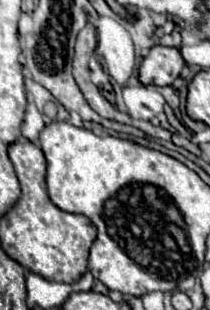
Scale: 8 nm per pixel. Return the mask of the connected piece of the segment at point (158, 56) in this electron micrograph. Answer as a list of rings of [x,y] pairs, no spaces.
[[[153,46],[139,66],[139,82],[143,86],[171,86],[183,66],[185,60],[177,48]]]

